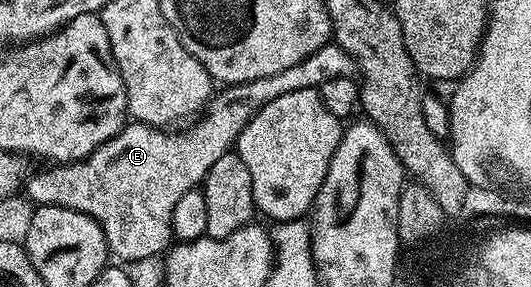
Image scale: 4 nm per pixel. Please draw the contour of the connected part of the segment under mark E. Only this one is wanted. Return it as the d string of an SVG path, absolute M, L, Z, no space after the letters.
M328 42L312 57L304 57L304 61L284 69L284 73L272 73L272 77L260 77L251 83L226 85L211 98L205 112L193 120L185 129L163 129L149 127L147 123L137 121L127 122L116 137L104 141L86 159L79 163L59 163L47 166L47 171L31 174L24 184L24 195L31 199L31 204L47 207L56 205L64 209L76 209L88 217L92 217L100 225L106 238L109 254L123 264L138 263L141 259L150 259L153 255L161 256L171 246L172 212L184 193L195 190L206 178L208 169L220 161L220 157L231 154L232 148L238 142L238 134L248 125L248 121L268 101L276 101L284 93L296 93L300 89L317 89L324 85L324 81L333 81L336 77L354 79L356 68L354 59L340 49L336 42Z

